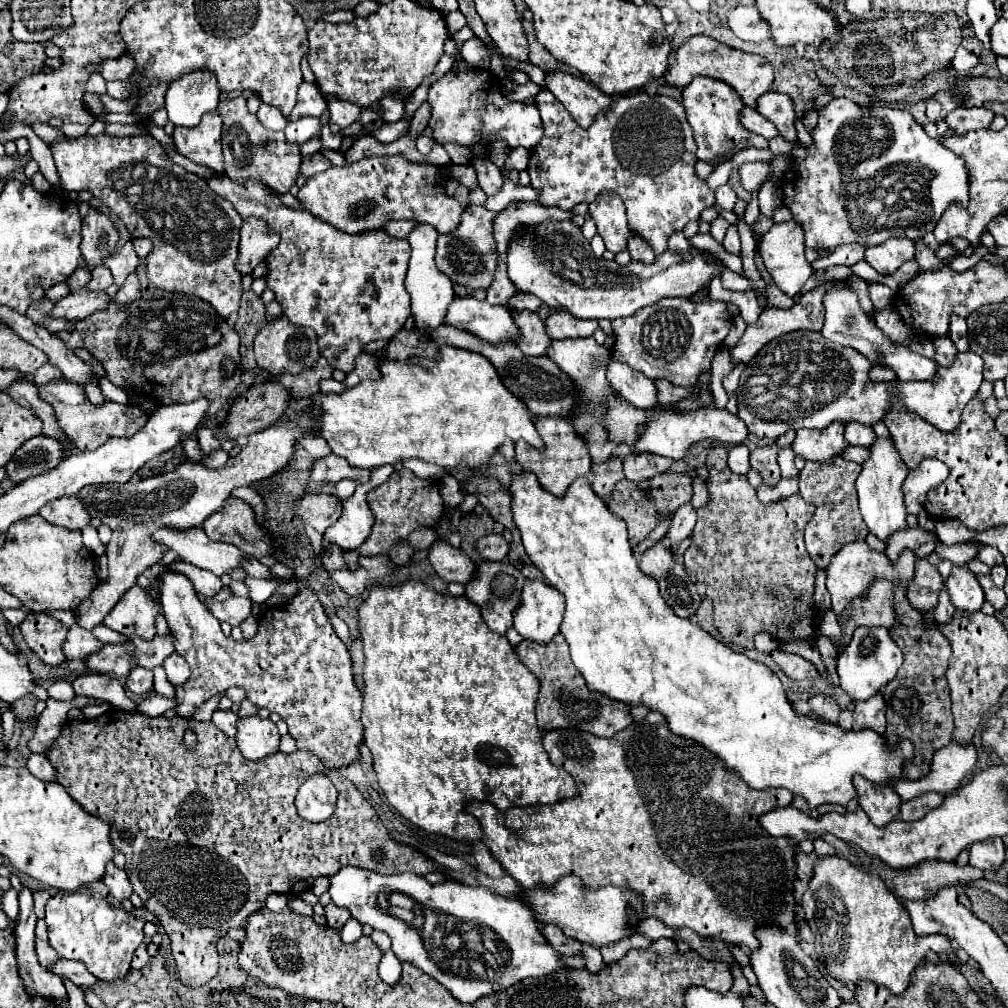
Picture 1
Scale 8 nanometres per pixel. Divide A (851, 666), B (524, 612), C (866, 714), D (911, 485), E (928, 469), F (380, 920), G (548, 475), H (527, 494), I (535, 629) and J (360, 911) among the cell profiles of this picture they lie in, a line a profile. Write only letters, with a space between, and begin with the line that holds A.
A
B I
C
D E
F J
G
H

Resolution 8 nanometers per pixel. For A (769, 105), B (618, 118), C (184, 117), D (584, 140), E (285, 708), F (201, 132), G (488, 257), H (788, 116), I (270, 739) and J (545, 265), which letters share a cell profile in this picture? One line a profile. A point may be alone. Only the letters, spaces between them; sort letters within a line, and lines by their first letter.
A H
B D
C
E
F
G
I
J

